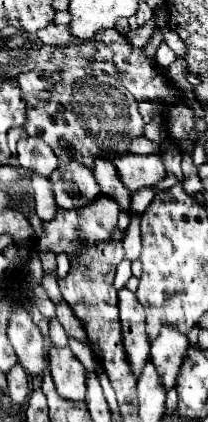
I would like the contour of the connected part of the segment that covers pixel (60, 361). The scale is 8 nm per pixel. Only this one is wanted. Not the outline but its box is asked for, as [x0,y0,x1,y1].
[49,348,87,402]

